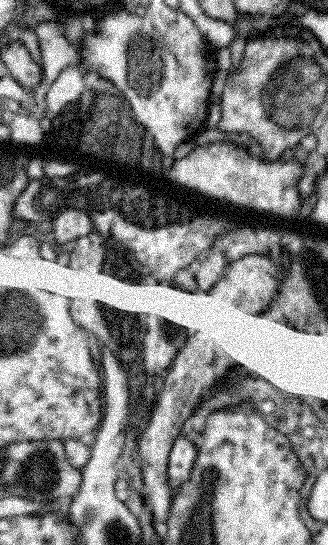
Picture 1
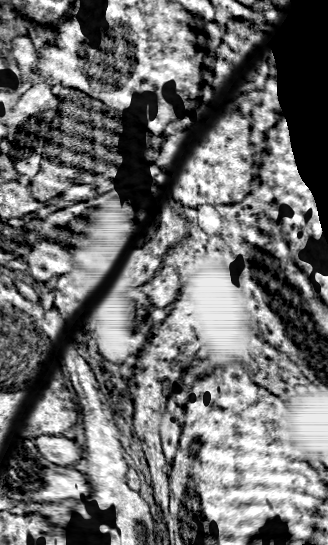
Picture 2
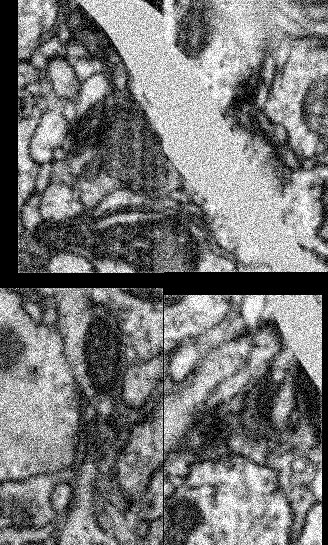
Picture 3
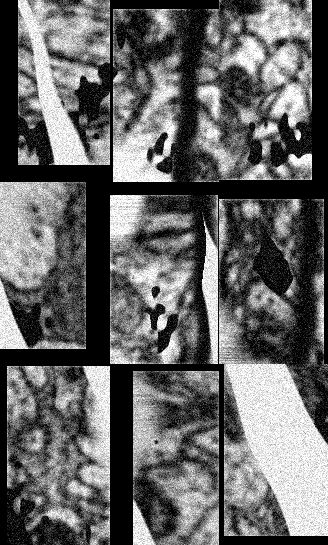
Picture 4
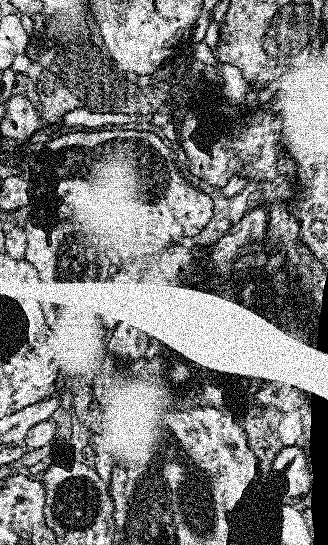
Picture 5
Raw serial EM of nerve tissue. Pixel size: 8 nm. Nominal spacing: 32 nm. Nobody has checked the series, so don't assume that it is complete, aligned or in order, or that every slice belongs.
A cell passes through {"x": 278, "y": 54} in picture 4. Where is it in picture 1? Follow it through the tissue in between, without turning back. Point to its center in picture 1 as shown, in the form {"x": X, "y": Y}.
{"x": 17, "y": 58}

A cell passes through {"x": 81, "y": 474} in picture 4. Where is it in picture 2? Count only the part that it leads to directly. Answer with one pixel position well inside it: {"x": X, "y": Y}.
{"x": 58, "y": 449}

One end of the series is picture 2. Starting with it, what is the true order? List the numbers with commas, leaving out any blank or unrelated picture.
2, 1, 3, 5, 4

